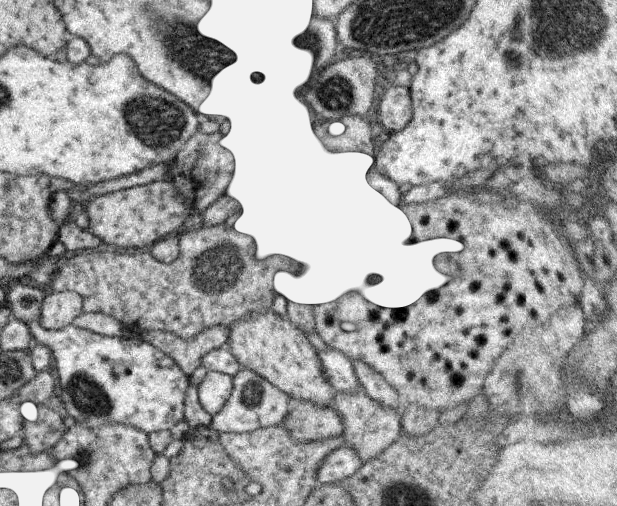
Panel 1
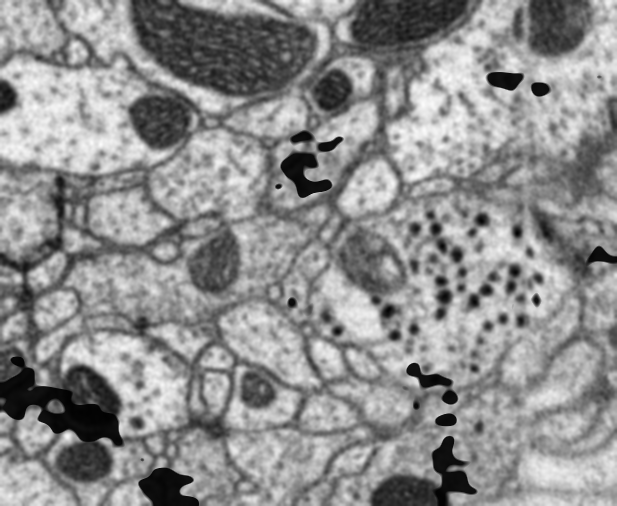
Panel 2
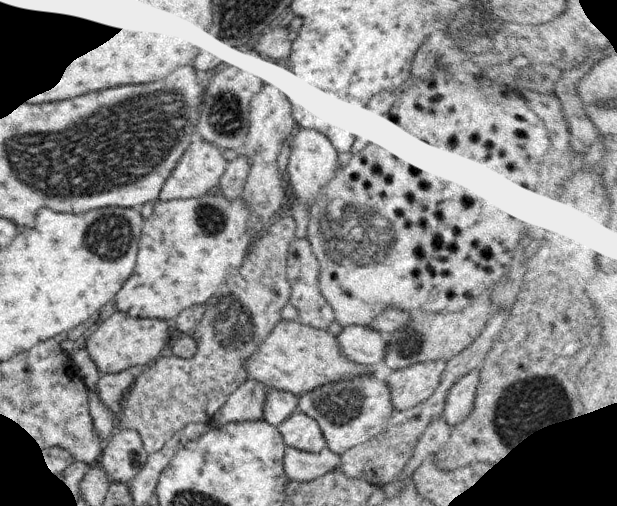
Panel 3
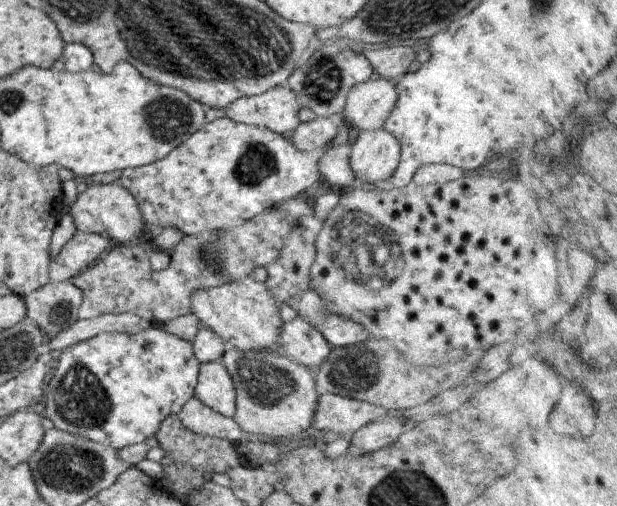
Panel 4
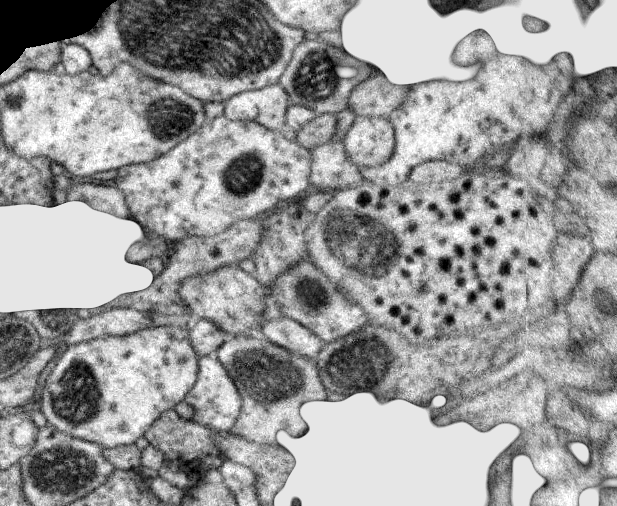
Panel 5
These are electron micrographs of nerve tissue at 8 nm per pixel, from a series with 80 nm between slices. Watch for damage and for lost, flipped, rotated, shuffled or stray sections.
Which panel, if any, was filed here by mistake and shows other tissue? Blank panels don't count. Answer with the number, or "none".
none

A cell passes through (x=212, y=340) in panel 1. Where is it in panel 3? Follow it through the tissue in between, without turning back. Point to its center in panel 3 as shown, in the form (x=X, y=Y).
(x=247, y=402)

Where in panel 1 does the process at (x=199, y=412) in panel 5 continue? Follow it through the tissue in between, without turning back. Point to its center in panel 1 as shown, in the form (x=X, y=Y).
(x=214, y=391)

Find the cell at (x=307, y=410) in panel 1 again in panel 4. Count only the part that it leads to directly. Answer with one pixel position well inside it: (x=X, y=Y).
(x=341, y=417)

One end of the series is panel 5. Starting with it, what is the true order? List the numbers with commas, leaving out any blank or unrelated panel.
5, 4, 3, 2, 1

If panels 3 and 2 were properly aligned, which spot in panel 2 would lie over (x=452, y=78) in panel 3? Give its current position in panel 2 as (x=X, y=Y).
(x=514, y=198)

